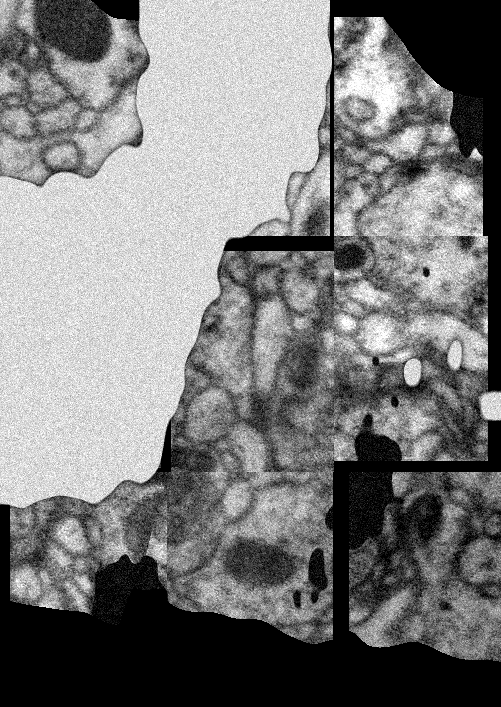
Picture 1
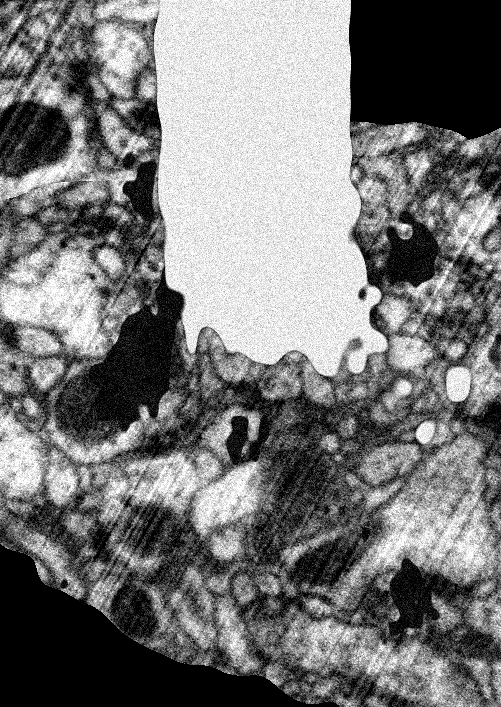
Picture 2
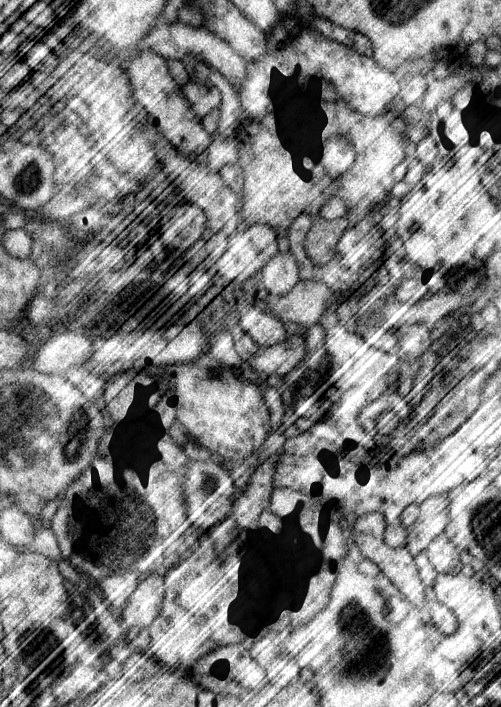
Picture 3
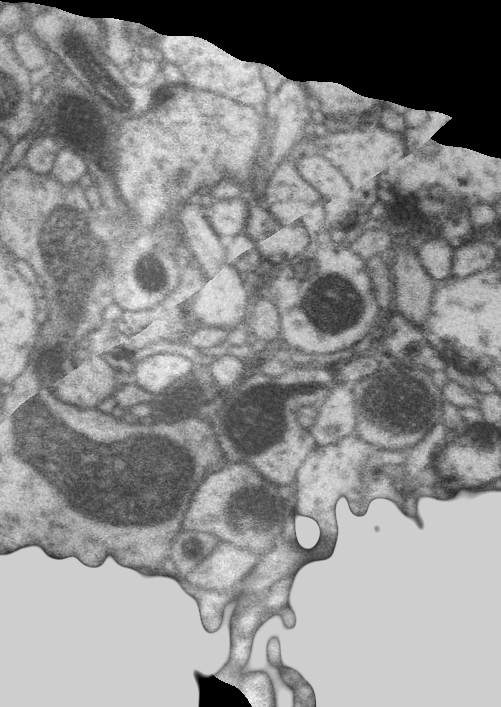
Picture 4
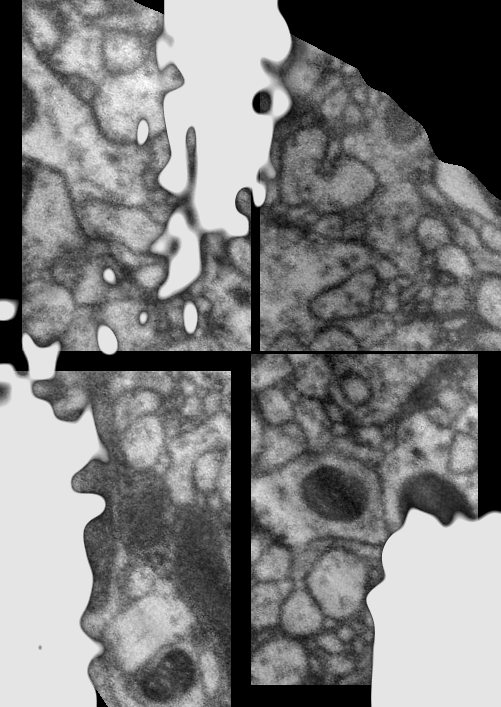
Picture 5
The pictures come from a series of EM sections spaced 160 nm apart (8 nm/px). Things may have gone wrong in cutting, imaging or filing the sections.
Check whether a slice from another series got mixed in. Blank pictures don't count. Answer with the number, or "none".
none

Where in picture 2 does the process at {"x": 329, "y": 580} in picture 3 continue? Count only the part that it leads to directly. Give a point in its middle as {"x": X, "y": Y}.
{"x": 95, "y": 191}

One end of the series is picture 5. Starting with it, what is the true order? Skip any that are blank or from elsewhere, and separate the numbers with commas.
5, 2, 3, 1, 4

